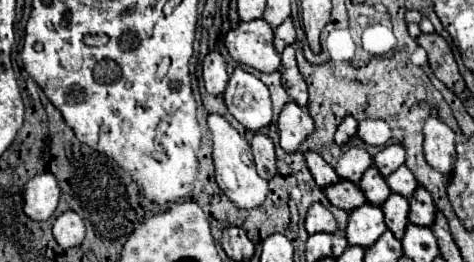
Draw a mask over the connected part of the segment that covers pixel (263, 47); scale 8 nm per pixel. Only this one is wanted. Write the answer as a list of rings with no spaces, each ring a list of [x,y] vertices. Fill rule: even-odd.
[[[254,19],[230,29],[224,45],[234,61],[272,73],[280,69],[280,53],[274,49],[272,39],[272,27],[264,19]]]

